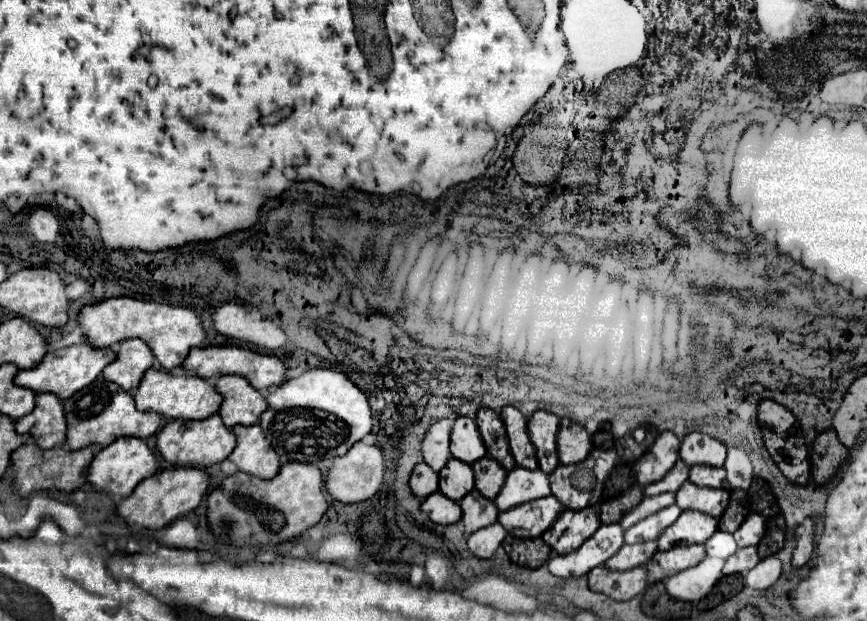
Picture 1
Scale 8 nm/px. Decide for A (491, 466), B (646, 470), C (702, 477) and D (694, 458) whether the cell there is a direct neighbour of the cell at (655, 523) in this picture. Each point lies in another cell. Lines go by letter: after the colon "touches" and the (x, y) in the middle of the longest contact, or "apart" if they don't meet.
A: apart
B: apart
C: apart
D: apart

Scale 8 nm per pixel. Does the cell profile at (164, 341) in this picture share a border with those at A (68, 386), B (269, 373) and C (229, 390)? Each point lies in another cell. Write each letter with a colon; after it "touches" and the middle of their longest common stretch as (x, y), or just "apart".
A: touches (100, 347)
B: touches (190, 350)
C: apart

